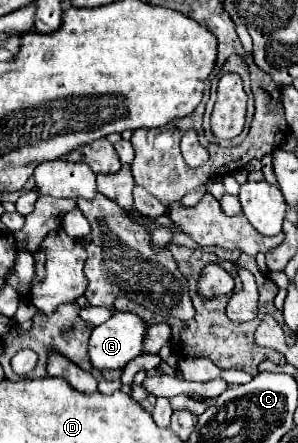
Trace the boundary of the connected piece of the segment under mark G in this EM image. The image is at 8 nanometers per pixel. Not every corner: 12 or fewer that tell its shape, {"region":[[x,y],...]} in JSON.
{"region":[[116,311],[90,335],[100,371],[144,355],[148,325]]}

